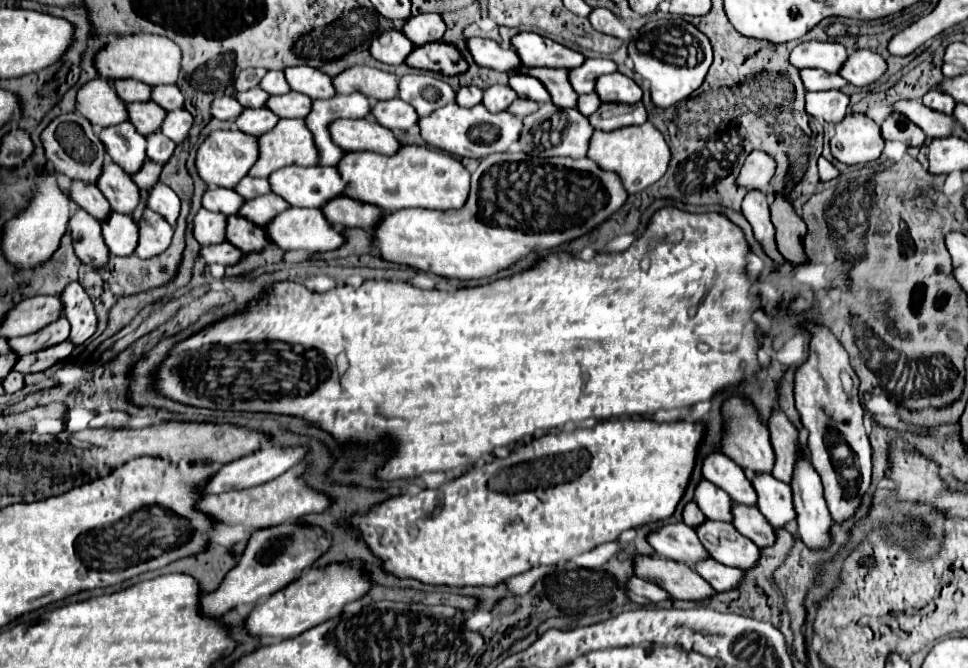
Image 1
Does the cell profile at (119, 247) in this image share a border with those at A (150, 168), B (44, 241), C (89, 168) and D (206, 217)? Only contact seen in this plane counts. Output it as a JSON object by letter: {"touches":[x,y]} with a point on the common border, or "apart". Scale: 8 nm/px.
{"A":"apart","B":"apart","C":"apart","D":"apart"}

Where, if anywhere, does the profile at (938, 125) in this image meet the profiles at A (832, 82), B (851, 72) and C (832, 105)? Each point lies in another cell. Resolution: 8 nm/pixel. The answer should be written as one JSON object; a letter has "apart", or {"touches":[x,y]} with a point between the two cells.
{"A":"apart","B":"apart","C":"apart"}

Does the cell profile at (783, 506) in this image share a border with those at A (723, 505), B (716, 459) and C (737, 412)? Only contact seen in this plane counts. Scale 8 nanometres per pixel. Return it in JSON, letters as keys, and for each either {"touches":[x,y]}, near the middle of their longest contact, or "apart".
{"A":"apart","B":{"touches":[754,489]},"C":{"touches":[761,473]}}

